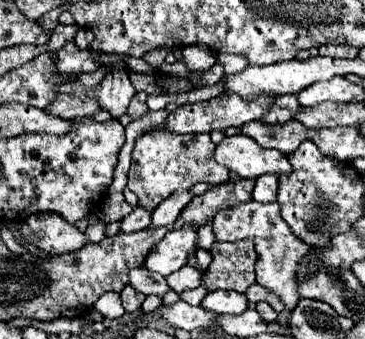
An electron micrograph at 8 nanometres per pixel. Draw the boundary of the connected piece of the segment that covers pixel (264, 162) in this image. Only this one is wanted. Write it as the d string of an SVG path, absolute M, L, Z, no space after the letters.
M247 135L225 137L215 149L215 159L243 179L255 179L265 173L283 175L291 171L291 165L283 153L277 149L263 149Z

